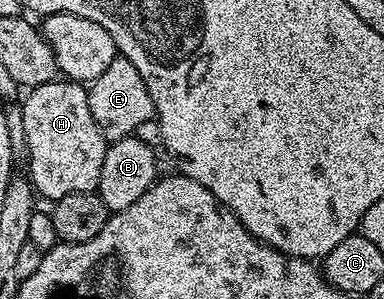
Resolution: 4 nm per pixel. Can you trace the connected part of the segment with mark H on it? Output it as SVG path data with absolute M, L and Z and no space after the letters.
M56 79L38 85L26 96L22 98L23 137L31 160L29 180L36 194L54 203L65 195L96 192L108 142L89 111L87 89L77 81Z

